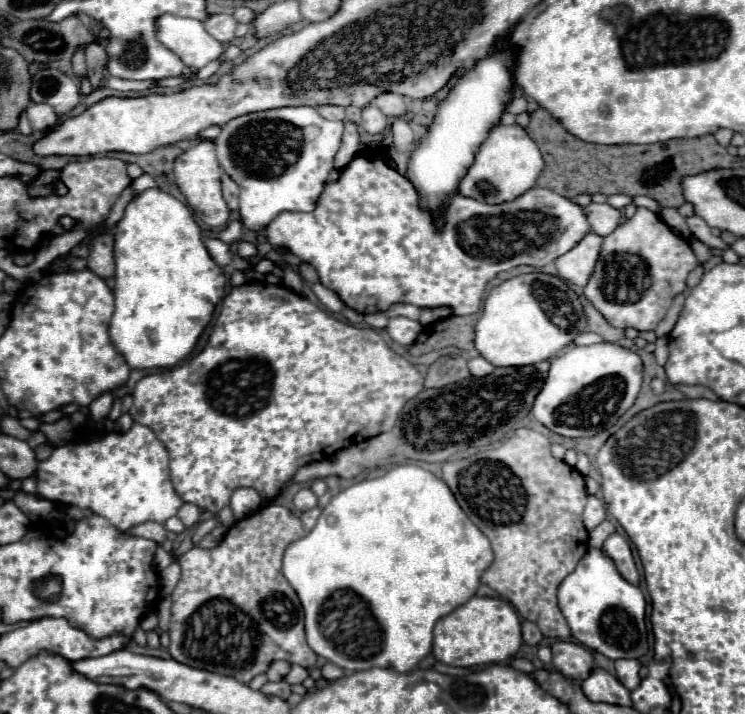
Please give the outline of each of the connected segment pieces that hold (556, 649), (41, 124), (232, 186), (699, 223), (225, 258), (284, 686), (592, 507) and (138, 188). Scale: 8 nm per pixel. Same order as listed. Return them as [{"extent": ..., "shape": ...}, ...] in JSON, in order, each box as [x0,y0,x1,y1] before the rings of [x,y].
[{"extent":[552,642,594,680],"shape":[[[554,642],[552,656],[554,668],[570,680],[586,680],[594,670],[594,654],[580,644]]]},{"extent":[26,102,58,130],"shape":[[[32,102],[26,108],[26,114],[28,114],[32,130],[48,130],[58,122],[58,114],[54,114],[54,108],[46,106],[46,104],[34,104]]]},{"extent":[222,174,240,210],"shape":[[[222,174],[222,192],[224,192],[224,200],[228,202],[228,208],[230,210],[236,210],[238,208],[240,186],[228,174]]]},{"extent":[686,216,728,250],"shape":[[[690,216],[690,218],[686,218],[686,222],[688,222],[690,232],[692,232],[700,242],[704,242],[708,248],[720,248],[720,250],[726,250],[726,248],[728,248],[728,244],[724,244],[718,236],[712,234],[710,226],[706,224],[706,220],[702,220],[702,218],[698,218],[698,216]]]},{"extent":[204,238,230,266],"shape":[[[206,238],[204,244],[206,244],[206,248],[210,250],[210,256],[212,256],[220,266],[230,264],[230,246],[228,246],[228,244],[224,244],[224,242],[218,240],[218,238]]]},{"extent":[262,680,290,698],"shape":[[[280,680],[280,682],[266,682],[262,686],[264,694],[272,694],[272,696],[280,696],[280,698],[288,698],[290,696],[290,684]]]},{"extent":[584,496,606,530],"shape":[[[588,496],[588,504],[584,508],[584,526],[586,530],[594,530],[606,518],[604,502],[596,496]]]},{"extent":[132,174,156,196],"shape":[[[142,174],[140,178],[136,178],[136,180],[132,182],[134,196],[138,196],[140,192],[144,192],[144,190],[148,190],[148,188],[154,188],[154,186],[156,186],[156,182],[154,182],[154,178],[152,178],[150,174]]]}]

